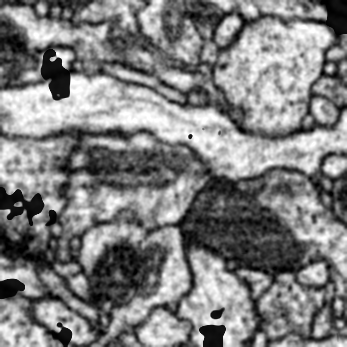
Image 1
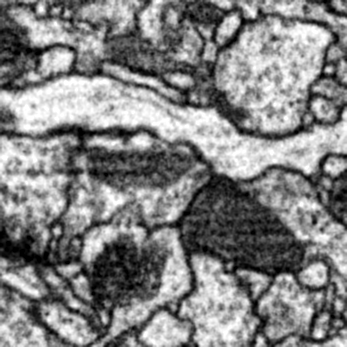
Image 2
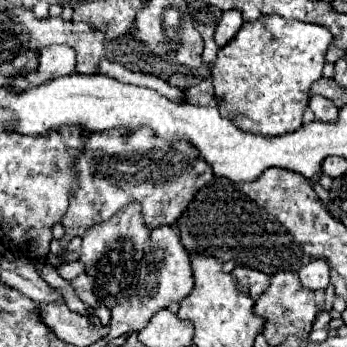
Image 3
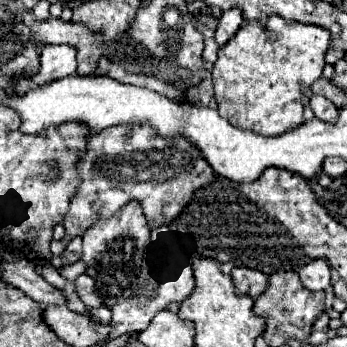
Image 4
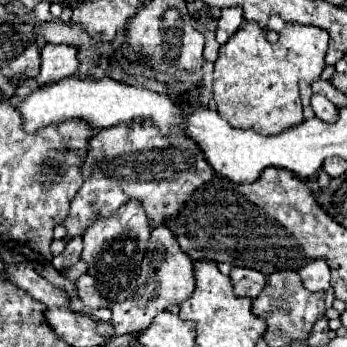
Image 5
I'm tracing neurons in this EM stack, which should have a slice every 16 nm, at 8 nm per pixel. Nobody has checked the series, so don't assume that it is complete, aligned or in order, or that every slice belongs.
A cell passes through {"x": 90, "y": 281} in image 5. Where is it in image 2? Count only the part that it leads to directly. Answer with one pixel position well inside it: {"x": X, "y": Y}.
{"x": 81, "y": 285}

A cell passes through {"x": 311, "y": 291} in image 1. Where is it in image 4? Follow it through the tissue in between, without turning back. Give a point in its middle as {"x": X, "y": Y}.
{"x": 290, "y": 310}

